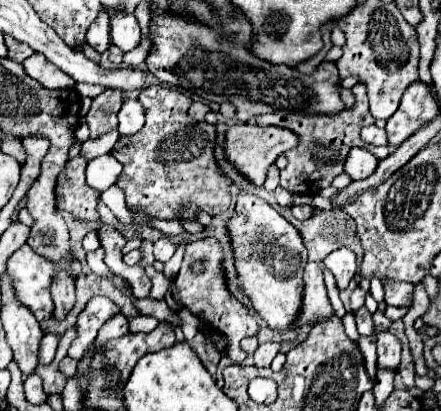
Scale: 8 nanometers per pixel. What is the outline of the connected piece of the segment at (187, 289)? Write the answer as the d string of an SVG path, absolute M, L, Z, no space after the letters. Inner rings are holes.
M208 236L208 238L202 238L198 242L190 242L186 246L184 262L182 262L182 268L180 268L178 276L174 278L174 284L178 288L180 302L184 304L184 308L188 308L194 316L200 316L214 332L220 332L224 338L228 338L226 356L234 364L242 364L246 360L246 354L240 350L240 340L244 336L258 334L258 324L250 316L250 310L230 294L230 290L226 286L226 274L224 274L222 258L224 258L224 250L222 250L222 246L220 246L220 242L216 238ZM188 256L204 256L206 258L206 270L202 274L198 274L198 276L190 274L188 272Z

